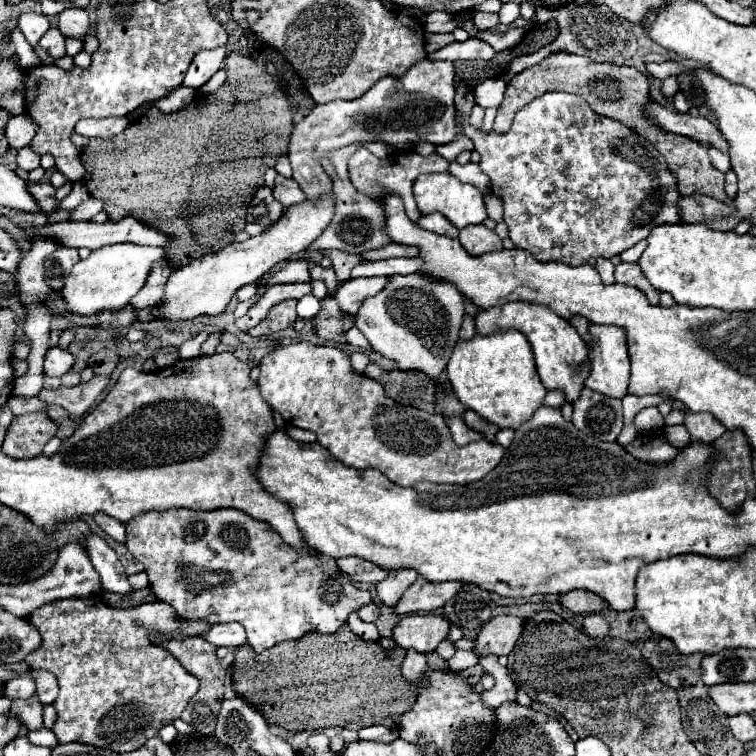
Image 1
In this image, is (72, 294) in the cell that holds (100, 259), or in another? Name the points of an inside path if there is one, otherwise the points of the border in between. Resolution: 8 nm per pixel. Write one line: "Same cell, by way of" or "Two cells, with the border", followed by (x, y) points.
Same cell, by way of (83, 276)

